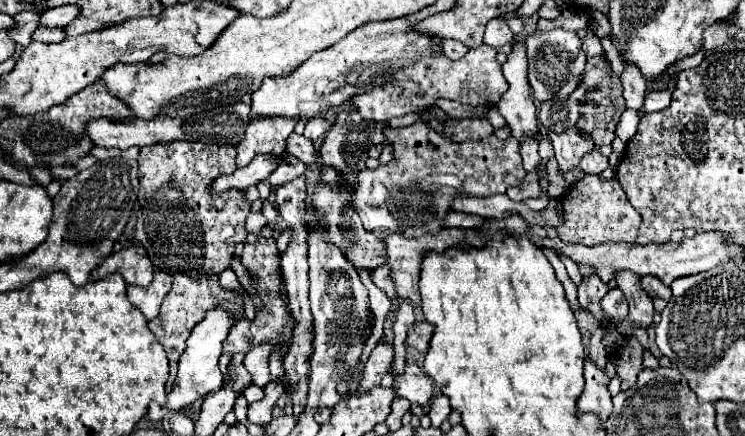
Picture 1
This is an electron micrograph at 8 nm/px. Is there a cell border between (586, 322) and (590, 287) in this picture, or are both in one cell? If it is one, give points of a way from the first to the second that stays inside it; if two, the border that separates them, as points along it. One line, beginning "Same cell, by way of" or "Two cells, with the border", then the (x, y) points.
Two cells, with the border (581, 310), (588, 311), (590, 314), (592, 314), (592, 316), (594, 316), (594, 318), (596, 318), (596, 320), (602, 322), (603, 326)

